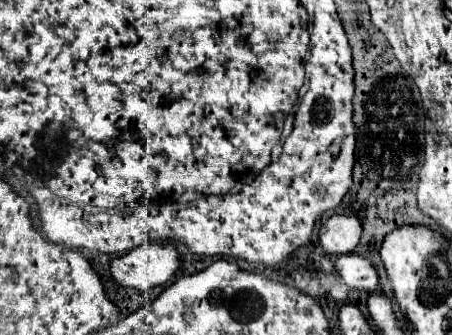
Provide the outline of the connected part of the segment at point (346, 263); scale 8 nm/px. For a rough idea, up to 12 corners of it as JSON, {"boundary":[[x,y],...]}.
{"boundary":[[357,253],[337,257],[337,269],[349,289],[379,285],[377,271]]}

